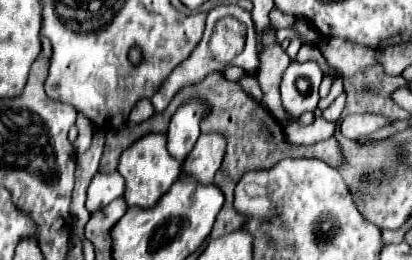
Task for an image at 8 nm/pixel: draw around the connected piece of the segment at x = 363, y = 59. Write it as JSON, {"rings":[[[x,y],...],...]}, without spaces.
{"rings":[[[320,38],[318,50],[322,52],[328,66],[342,70],[344,76],[352,76],[358,68],[368,68],[376,64],[374,50],[338,38]]]}

